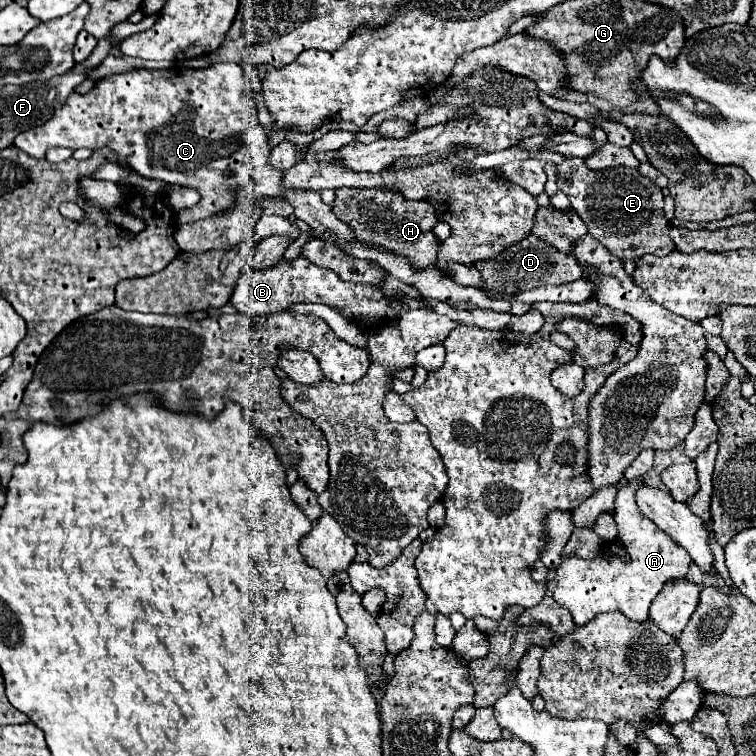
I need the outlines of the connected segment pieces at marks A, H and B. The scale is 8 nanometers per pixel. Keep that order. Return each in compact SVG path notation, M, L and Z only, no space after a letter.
M636 478L630 480L628 486L620 488L616 494L616 508L612 512L618 526L618 542L626 546L630 564L620 562L620 558L616 556L610 556L604 544L604 550L598 558L562 558L562 564L556 568L554 600L572 614L576 626L584 626L598 614L612 610L626 614L630 620L644 622L650 616L648 610L652 600L658 596L662 586L672 578L686 576L688 572L690 556L686 554L686 550L682 550L682 546L678 546L676 542L670 542L670 538L666 538L666 532L658 530L658 526L654 526L654 522L648 520L636 506L634 492L640 484L642 480Z
M340 188L336 192L332 210L334 210L334 214L338 214L338 218L342 222L346 222L354 228L356 236L362 242L378 244L400 256L406 256L420 268L436 262L436 252L440 246L440 240L434 236L432 228L436 226L438 218L434 214L434 206L430 206L430 202L404 200L404 196L394 190Z
M298 256L294 260L280 260L272 268L266 268L266 270L242 272L236 282L230 302L250 318L282 312L292 302L318 302L318 304L326 304L332 308L338 306L338 308L342 308L342 316L348 320L360 320L362 316L366 316L366 318L374 318L378 322L382 322L382 320L388 322L392 318L398 318L396 312L392 312L392 308L386 304L384 294L378 292L376 288L372 288L370 284L342 282L332 270L318 268L314 262L310 262L308 258L302 258L302 256Z

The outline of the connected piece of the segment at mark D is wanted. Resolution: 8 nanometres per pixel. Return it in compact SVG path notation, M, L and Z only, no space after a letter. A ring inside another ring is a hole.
M534 234L510 246L510 250L502 252L494 262L478 262L476 268L480 270L484 280L484 290L490 292L490 296L532 290L544 284L568 284L584 276L582 266L578 266L578 260L572 254L562 254L554 250L554 246L548 246Z

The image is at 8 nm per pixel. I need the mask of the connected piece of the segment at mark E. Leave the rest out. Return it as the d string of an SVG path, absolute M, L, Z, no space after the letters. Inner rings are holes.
M568 158L558 166L558 188L586 222L588 234L598 238L620 260L638 260L644 254L666 256L674 250L670 222L664 218L662 190L634 168L590 170L582 158Z

